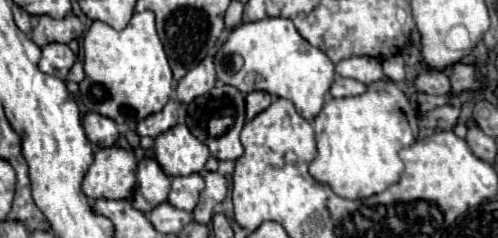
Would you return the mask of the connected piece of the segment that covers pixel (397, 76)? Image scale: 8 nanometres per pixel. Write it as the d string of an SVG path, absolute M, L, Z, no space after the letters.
M393 56L389 60L383 62L383 72L389 80L393 82L401 82L405 78L405 64L403 64L403 58L401 56Z

